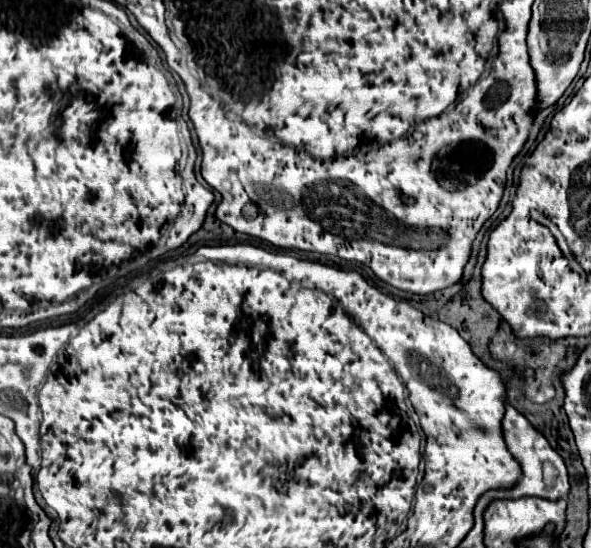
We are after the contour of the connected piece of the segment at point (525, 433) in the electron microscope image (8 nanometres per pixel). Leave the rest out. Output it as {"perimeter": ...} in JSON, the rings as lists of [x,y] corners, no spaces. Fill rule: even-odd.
{"perimeter":[[[507,405],[507,411],[505,411],[505,417],[503,417],[503,435],[505,435],[505,443],[509,447],[509,451],[513,453],[513,457],[521,463],[521,469],[523,469],[523,479],[521,483],[517,483],[513,489],[509,489],[509,499],[519,499],[519,497],[525,497],[525,495],[537,495],[541,499],[567,499],[569,495],[569,473],[567,473],[567,467],[565,467],[565,461],[563,457],[549,445],[549,441],[543,437],[541,431],[537,431],[519,411],[515,411],[511,405]],[[543,461],[551,461],[557,471],[559,471],[559,477],[557,477],[557,483],[553,487],[553,491],[545,491],[545,485],[543,485],[543,473],[541,473],[541,463]]]}

